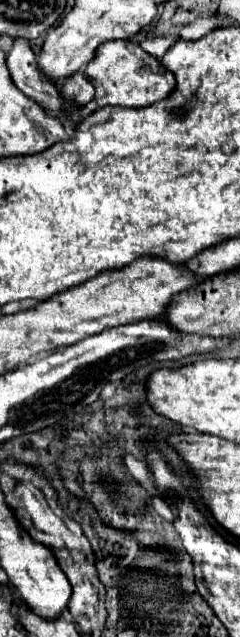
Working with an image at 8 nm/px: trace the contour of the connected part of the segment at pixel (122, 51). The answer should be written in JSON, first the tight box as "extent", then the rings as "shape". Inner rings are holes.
{"extent":[84,40,176,108],"shape":[[[112,40],[98,48],[96,56],[84,68],[86,78],[96,88],[96,104],[102,106],[128,106],[142,108],[164,100],[176,86],[176,78],[170,70],[164,70],[162,62],[140,48],[132,40]]]}

